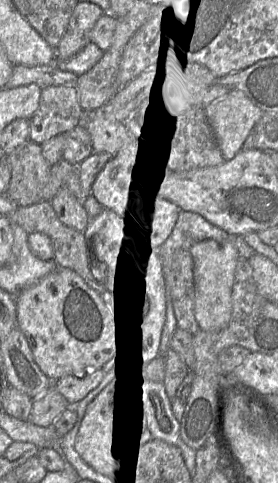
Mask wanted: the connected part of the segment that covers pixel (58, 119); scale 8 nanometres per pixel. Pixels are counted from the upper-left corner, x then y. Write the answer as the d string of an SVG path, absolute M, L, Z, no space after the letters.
M77 85L51 86L42 89L39 108L30 118L29 141L42 146L54 137L65 135L75 127L83 125L87 112L83 110L79 102Z

